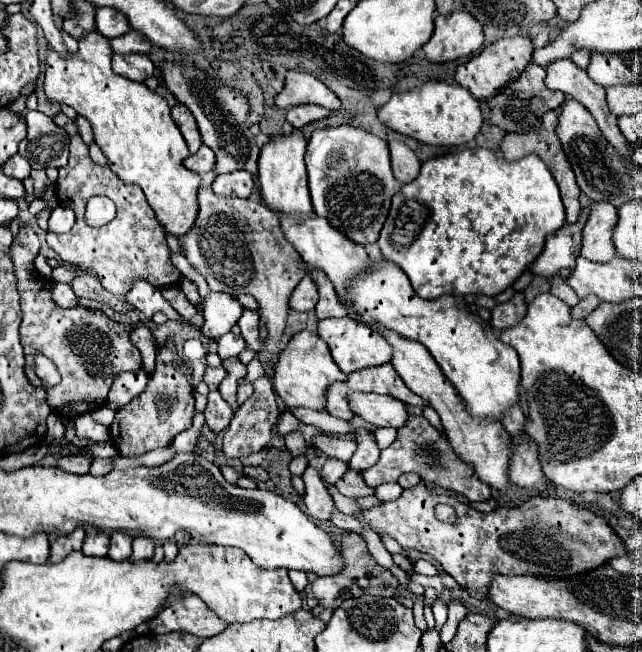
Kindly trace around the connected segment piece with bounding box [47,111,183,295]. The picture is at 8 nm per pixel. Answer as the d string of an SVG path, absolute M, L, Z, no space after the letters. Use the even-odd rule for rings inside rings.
M61 111L53 117L53 121L63 127L71 137L71 155L67 167L59 169L59 179L55 183L55 195L59 205L69 207L75 211L77 221L69 233L47 233L47 245L63 259L65 263L73 263L83 271L93 273L99 283L111 291L125 295L131 291L137 279L145 279L157 289L173 287L183 281L177 267L171 263L171 251L167 247L165 231L149 209L143 191L137 185L123 183L107 165L101 167L89 157L89 149L83 143L81 135L77 133L75 123L65 117ZM93 195L107 195L117 205L117 217L107 223L105 227L93 229L85 223L85 203Z

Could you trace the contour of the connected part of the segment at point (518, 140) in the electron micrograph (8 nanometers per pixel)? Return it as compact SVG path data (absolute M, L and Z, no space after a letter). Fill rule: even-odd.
M559 109L545 113L539 127L531 127L529 131L523 131L523 133L507 133L505 139L501 141L501 151L503 151L503 157L507 161L521 159L523 153L535 153L535 155L539 155L543 159L543 163L549 167L551 175L555 177L555 181L557 181L557 185L561 189L561 199L563 199L563 205L565 205L565 211L567 211L567 221L565 223L575 223L577 217L579 217L579 211L581 211L581 191L579 191L579 187L575 183L575 175L571 171L571 165L569 165L569 161L567 161L567 157L563 153L561 141L555 135L557 117L559 117Z

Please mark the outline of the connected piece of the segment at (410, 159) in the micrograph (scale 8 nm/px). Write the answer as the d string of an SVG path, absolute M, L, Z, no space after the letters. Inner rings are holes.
M389 141L389 151L391 151L391 167L395 179L401 183L413 181L421 169L421 163L415 157L415 153L401 141Z

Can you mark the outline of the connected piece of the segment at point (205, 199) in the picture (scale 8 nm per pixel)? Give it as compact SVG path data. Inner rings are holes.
M211 185L199 187L199 215L189 231L181 237L183 255L203 273L211 291L227 295L253 295L259 303L259 317L265 319L269 329L269 341L257 353L257 359L267 367L273 361L273 349L285 329L289 313L289 297L299 281L305 277L305 269L299 253L285 239L279 217L259 201L231 199L213 193Z

